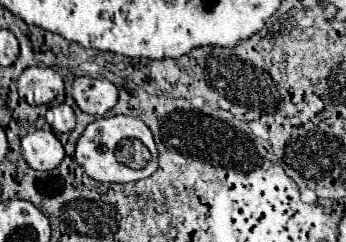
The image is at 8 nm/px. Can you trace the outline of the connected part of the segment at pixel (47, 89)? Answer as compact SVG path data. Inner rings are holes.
M33 66L23 70L19 76L19 96L31 106L49 104L57 94L63 92L63 78L55 68Z

